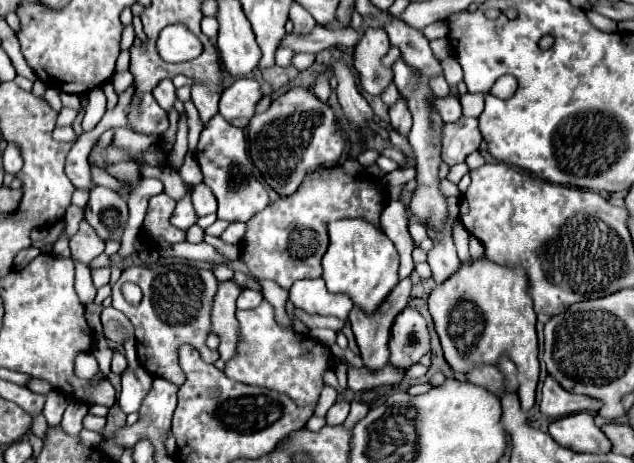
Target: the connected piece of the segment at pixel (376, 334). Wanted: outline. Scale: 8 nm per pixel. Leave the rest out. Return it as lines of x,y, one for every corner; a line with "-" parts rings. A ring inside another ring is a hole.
404,278
398,282
394,292
390,292
386,302
382,302
382,308
374,312
374,316
366,316
364,312
358,312
358,308
350,310
348,320
352,324
366,368
378,370
388,364
390,328
394,324
394,318
408,306
410,290
412,290
412,282
410,278

